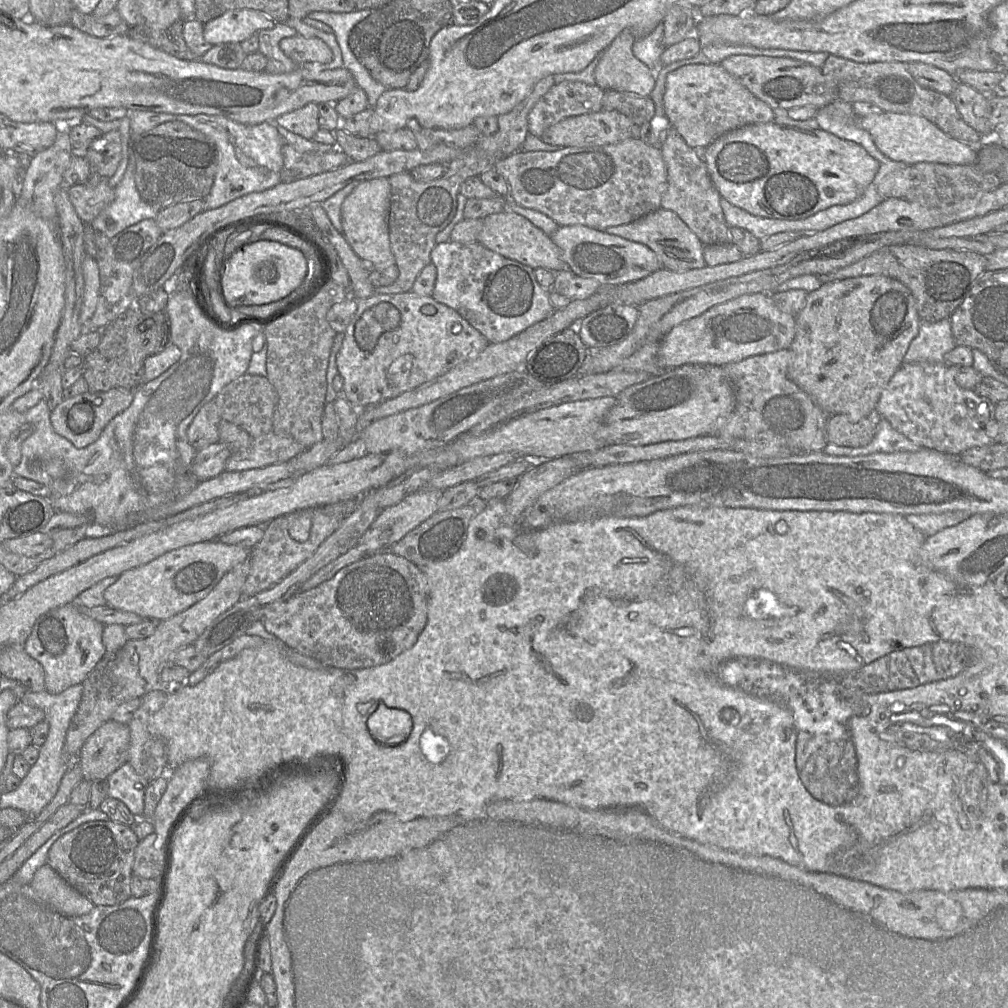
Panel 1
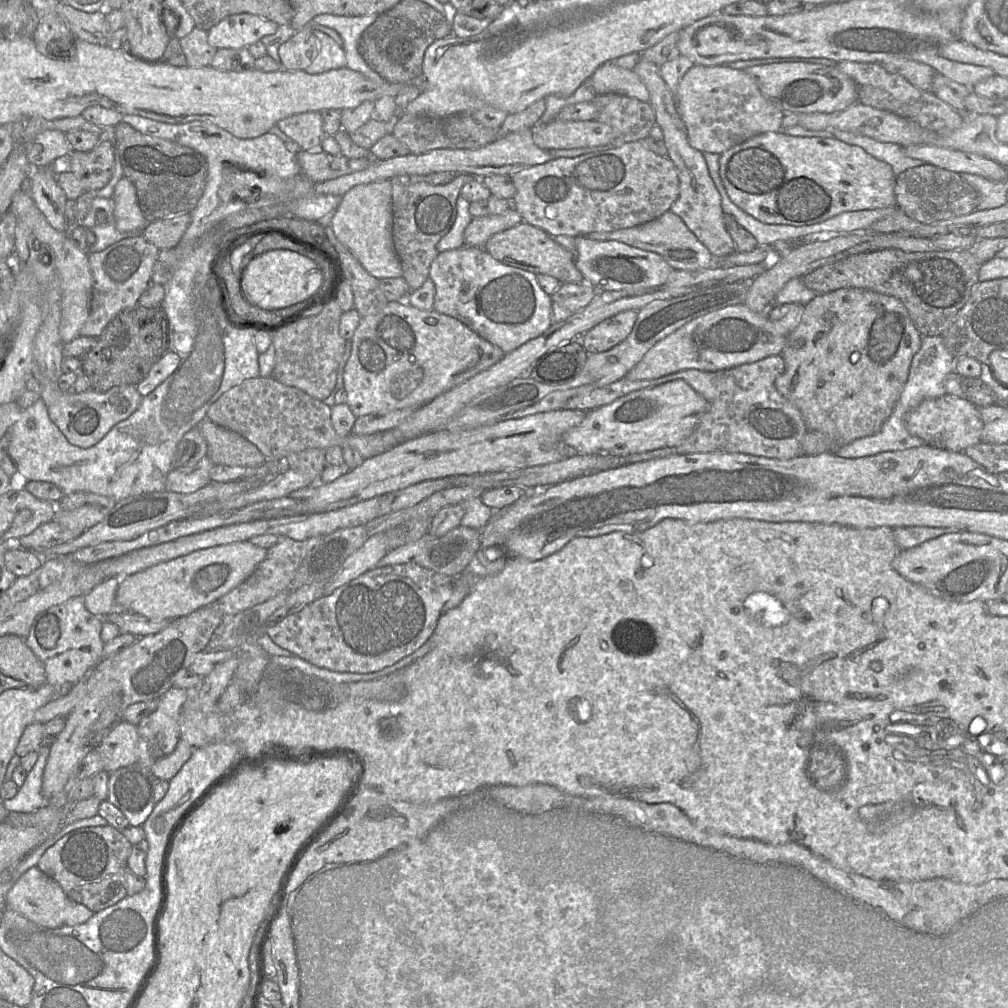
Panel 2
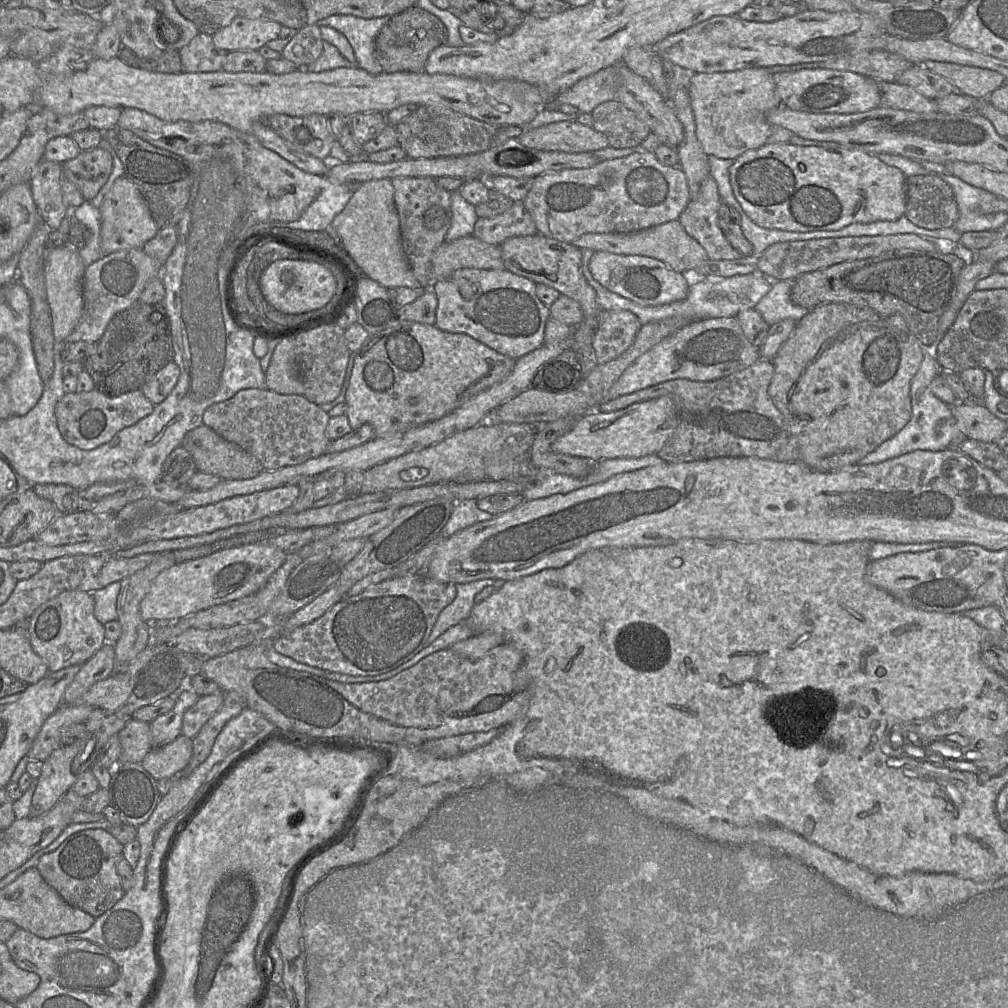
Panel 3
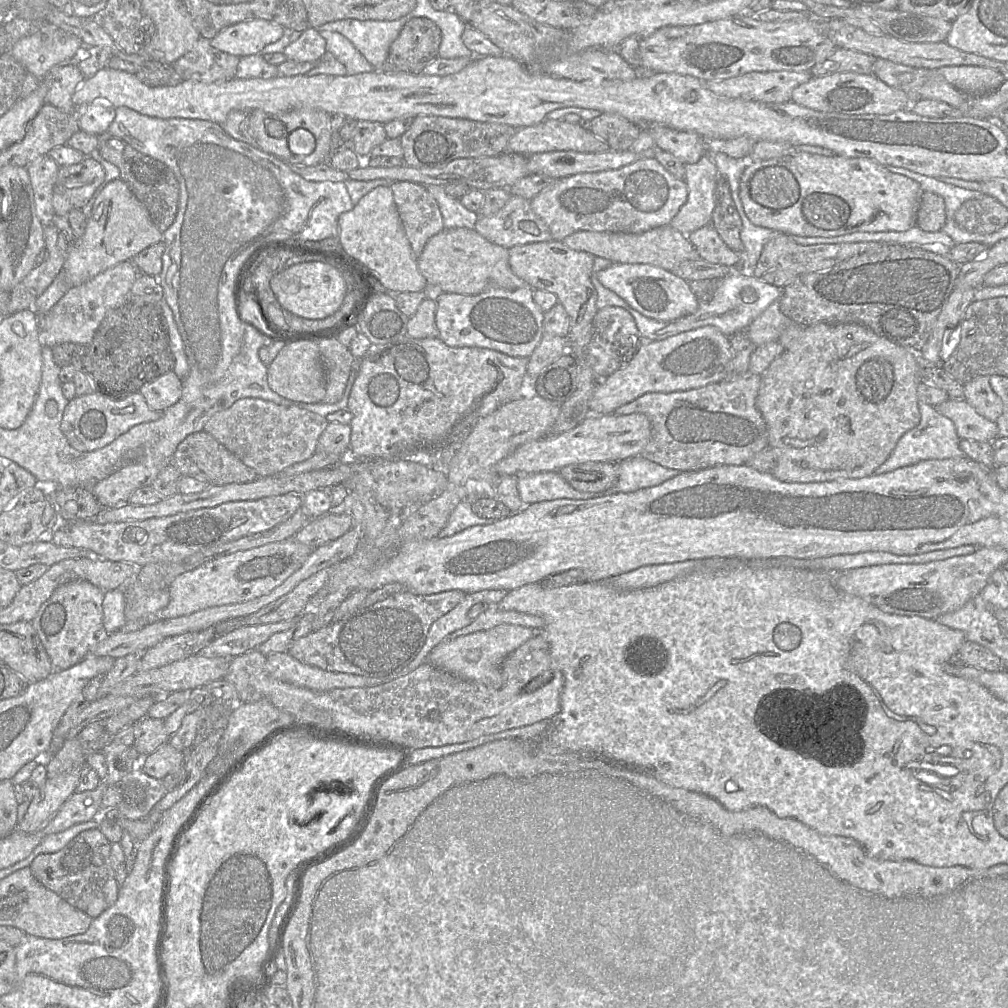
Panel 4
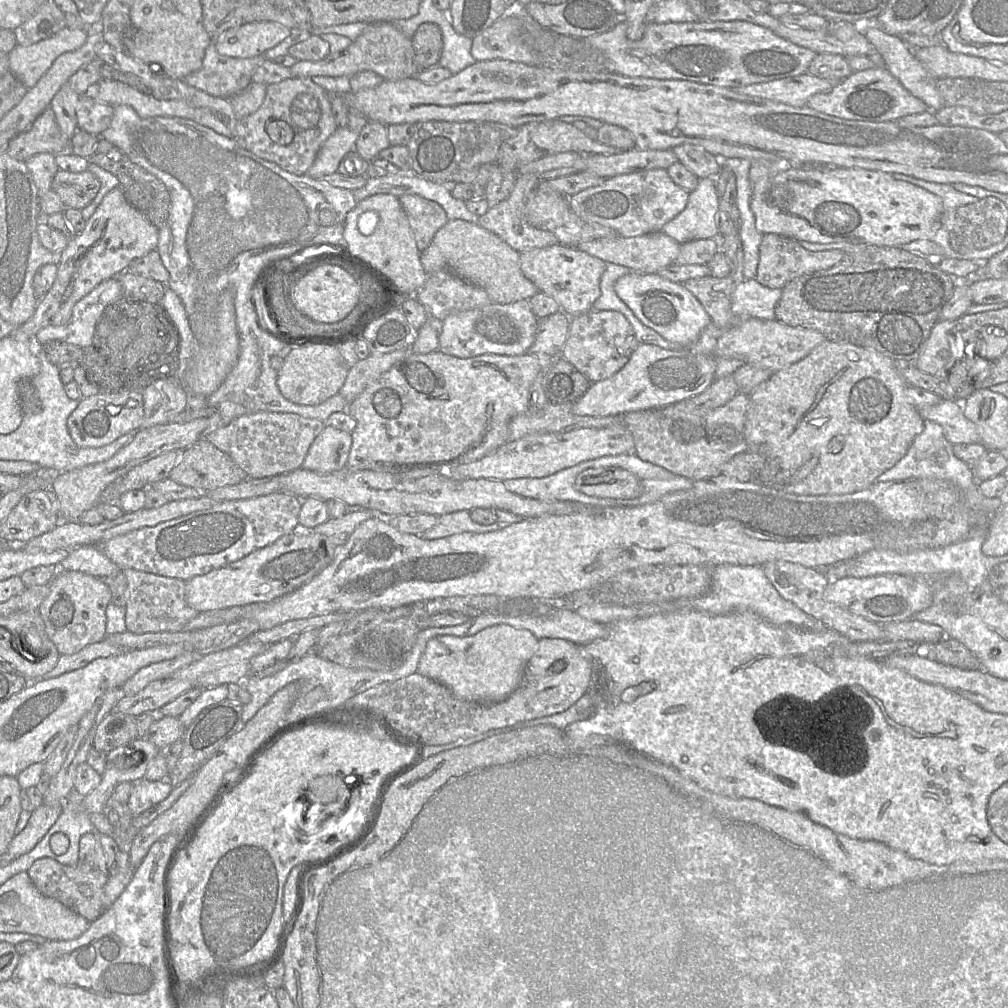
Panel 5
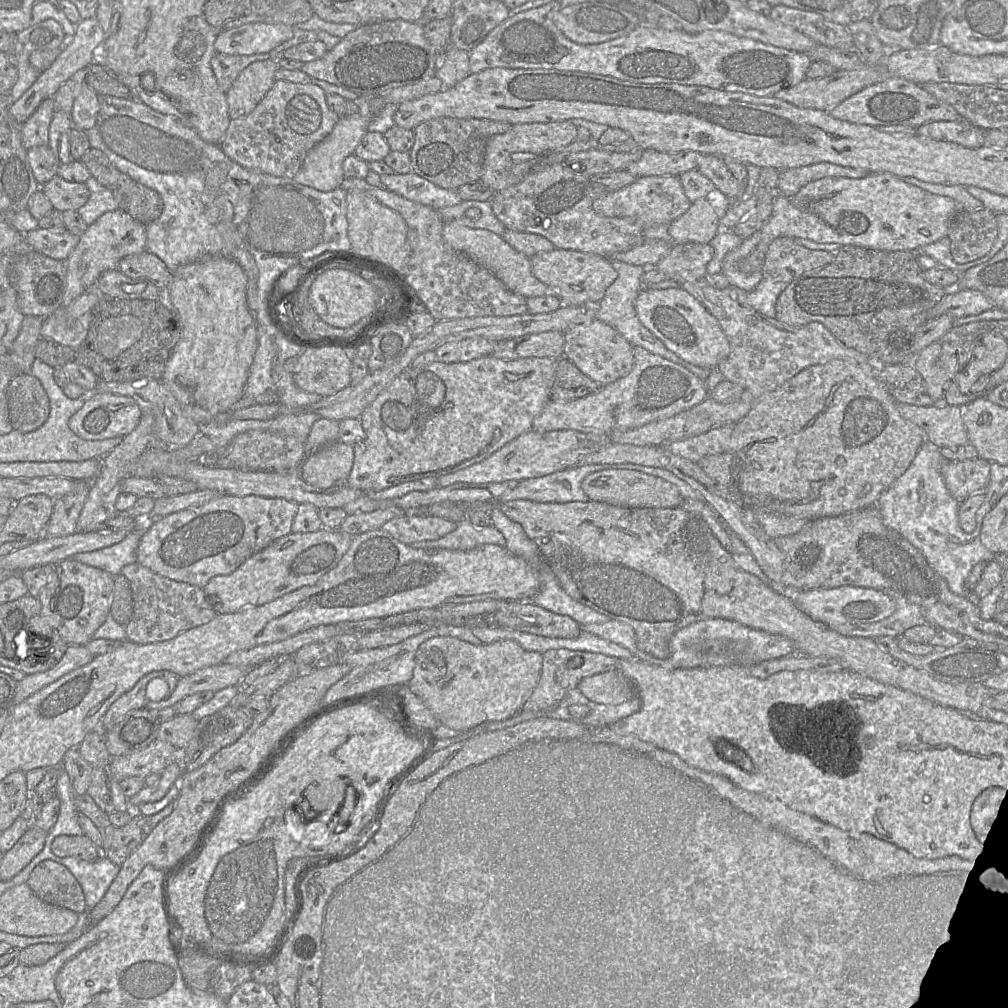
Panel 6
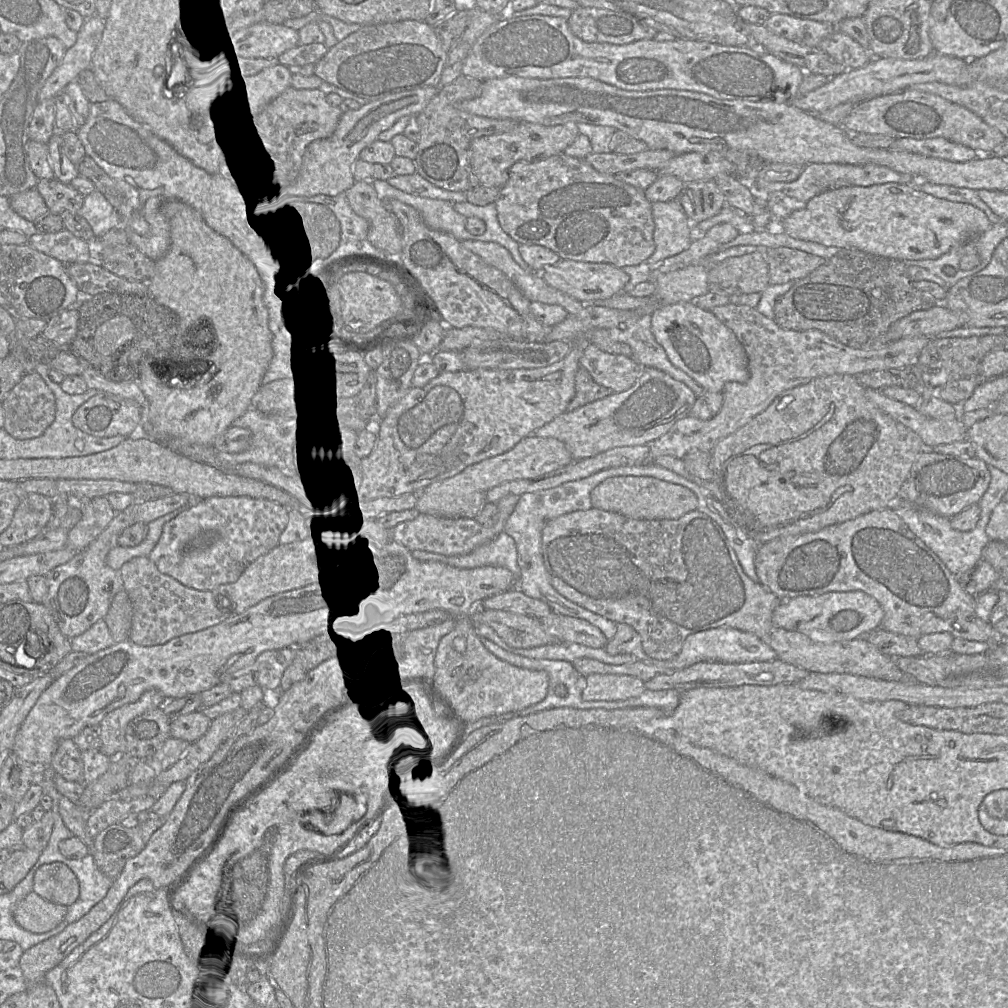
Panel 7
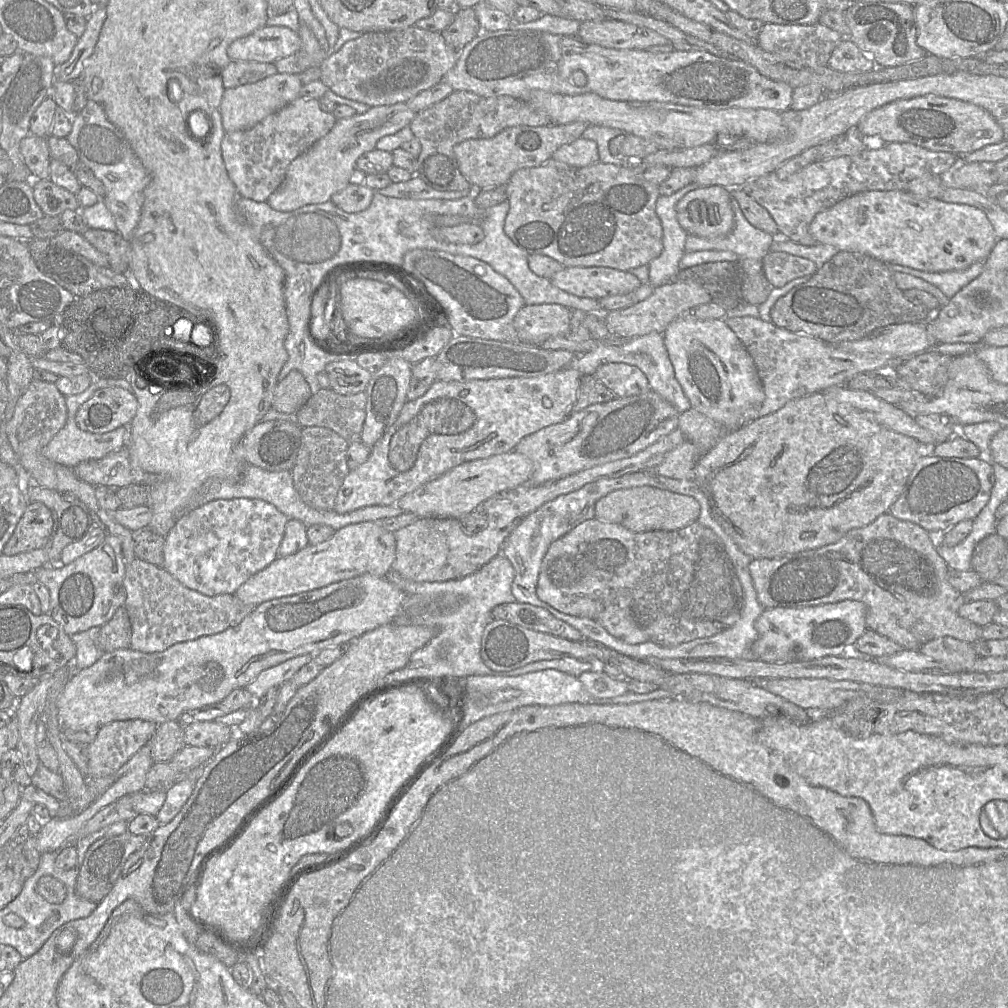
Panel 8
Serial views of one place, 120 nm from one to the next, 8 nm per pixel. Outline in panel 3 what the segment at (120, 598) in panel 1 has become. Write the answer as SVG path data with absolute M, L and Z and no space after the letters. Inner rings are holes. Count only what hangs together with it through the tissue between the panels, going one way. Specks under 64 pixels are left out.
M256 542L177 563L153 580L140 603L141 618L148 625L173 623L200 610L253 594L264 586L286 556L286 552L268 542Z

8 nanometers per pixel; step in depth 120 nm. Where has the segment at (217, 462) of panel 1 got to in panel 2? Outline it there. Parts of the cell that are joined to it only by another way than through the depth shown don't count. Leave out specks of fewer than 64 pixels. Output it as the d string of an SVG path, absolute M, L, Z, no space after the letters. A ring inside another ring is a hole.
M206 456L192 467L172 469L166 478L165 490L176 493L192 493L206 486L214 464Z

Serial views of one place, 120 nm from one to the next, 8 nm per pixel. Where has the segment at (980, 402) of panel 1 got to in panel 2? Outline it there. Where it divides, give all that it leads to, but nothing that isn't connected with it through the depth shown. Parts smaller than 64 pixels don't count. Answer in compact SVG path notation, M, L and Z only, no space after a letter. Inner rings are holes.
M945 394L926 399L907 414L905 424L908 431L922 439L926 445L952 452L964 452L967 447L982 441L983 421L980 408L965 397Z

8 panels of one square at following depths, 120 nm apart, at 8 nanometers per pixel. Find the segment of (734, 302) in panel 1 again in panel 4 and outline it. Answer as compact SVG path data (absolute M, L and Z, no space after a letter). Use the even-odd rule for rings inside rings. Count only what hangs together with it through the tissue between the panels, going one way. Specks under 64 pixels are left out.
M708 325L658 341L644 341L633 358L601 380L590 399L590 414L615 414L615 410L651 392L671 393L705 387L726 378L732 357L730 336Z

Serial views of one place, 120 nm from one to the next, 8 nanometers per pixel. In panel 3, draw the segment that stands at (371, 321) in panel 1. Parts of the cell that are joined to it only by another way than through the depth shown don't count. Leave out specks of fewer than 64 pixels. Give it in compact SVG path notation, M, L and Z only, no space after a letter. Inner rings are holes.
M402 320L396 326L391 327L377 335L369 334L367 341L363 344L361 349L355 353L354 366L345 395L345 402L347 404L346 415L352 430L363 424L370 424L374 429L374 437L391 437L396 433L404 432L411 427L417 427L424 423L438 420L451 413L481 391L505 379L513 370L514 365L515 359L495 351L467 334L446 332L438 329L435 324L427 325Z

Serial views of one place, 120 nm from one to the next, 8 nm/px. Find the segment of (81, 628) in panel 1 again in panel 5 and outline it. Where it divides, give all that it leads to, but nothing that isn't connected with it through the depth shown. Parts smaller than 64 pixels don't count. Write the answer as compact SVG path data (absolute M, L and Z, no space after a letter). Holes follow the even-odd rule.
M58 570L50 581L50 592L38 612L47 634L60 654L72 655L107 636L106 609L112 593L108 582L81 571Z

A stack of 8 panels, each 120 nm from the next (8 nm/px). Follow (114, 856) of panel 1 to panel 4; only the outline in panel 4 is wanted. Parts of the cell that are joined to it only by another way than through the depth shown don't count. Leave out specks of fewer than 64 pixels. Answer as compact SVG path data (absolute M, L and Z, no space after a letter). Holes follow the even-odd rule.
M99 829L86 830L74 837L60 851L37 856L30 870L45 888L95 919L110 908L118 898L120 886L114 877L110 853L111 843Z

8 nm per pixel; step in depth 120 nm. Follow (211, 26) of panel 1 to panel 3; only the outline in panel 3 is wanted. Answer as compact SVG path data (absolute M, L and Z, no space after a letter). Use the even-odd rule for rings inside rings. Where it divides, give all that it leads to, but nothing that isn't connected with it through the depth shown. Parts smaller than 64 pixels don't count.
M238 17L233 19L228 26L215 33L212 36L212 41L216 48L228 52L259 51L259 49L266 46L268 42L279 37L282 27L282 25L274 21Z

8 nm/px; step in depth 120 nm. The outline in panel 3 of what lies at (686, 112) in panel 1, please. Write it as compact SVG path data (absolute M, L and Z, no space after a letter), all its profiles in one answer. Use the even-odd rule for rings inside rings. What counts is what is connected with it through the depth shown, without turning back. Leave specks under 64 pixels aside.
M767 67L729 72L693 73L688 87L696 124L696 137L707 156L736 159L750 149L763 146L774 127L767 121L769 111L781 106L774 73Z

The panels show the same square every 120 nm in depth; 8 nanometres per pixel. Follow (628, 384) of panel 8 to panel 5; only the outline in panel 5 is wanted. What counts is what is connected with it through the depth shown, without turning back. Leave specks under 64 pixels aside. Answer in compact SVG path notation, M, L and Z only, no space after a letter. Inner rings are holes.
M589 311L570 317L567 340L561 356L591 382L608 379L622 369L639 342L628 319L618 311Z

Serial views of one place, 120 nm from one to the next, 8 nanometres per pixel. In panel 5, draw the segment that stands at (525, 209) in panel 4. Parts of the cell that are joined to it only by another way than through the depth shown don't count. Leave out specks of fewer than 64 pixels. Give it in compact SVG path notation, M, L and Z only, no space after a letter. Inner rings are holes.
M520 175L505 200L496 206L488 207L488 210L478 217L477 224L502 239L507 245L517 252L535 248L545 248L558 243L554 234L546 230L540 230L530 225L525 217L525 207L531 199L531 193L536 189L539 180L535 175Z

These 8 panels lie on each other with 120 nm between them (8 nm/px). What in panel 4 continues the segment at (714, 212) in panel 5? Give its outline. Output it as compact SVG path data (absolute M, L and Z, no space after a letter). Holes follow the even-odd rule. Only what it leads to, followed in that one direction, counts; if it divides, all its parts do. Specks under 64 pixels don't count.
M705 154L696 163L685 164L684 180L688 186L687 201L668 225L689 235L712 220L718 170L711 156Z

